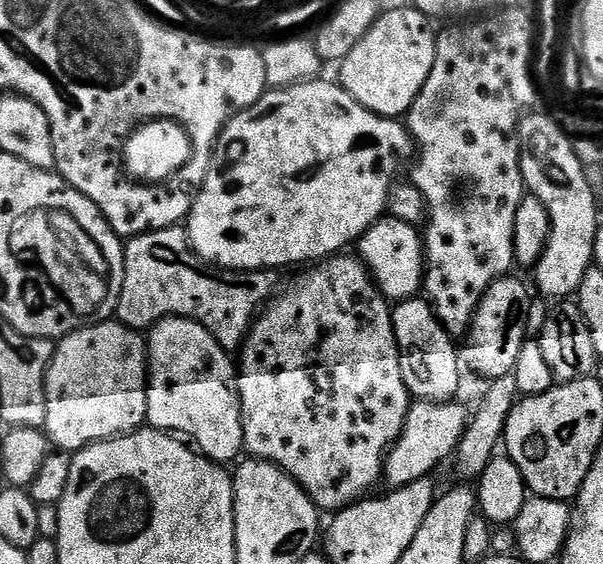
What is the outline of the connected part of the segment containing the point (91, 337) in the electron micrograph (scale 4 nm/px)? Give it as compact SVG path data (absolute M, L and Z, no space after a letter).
M117 319L101 321L87 329L68 333L57 342L54 358L46 369L46 423L49 444L58 451L77 451L98 441L135 433L147 424L146 383L148 345L141 332L129 329Z

